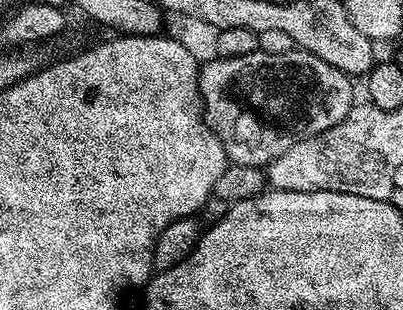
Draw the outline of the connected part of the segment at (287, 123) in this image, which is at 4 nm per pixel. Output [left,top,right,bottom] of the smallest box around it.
[199,49,355,168]

